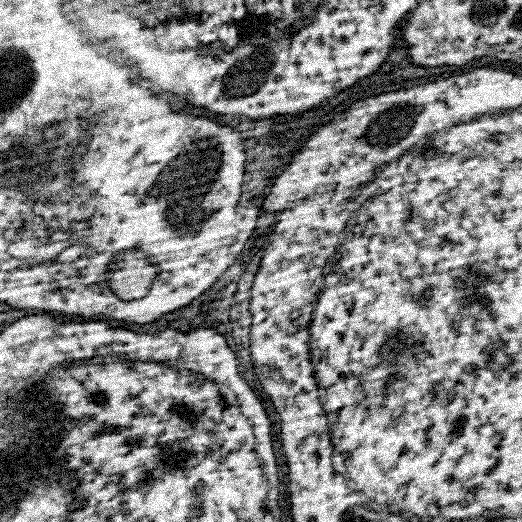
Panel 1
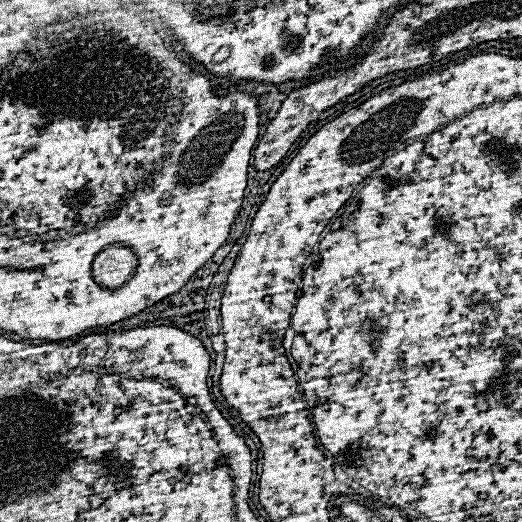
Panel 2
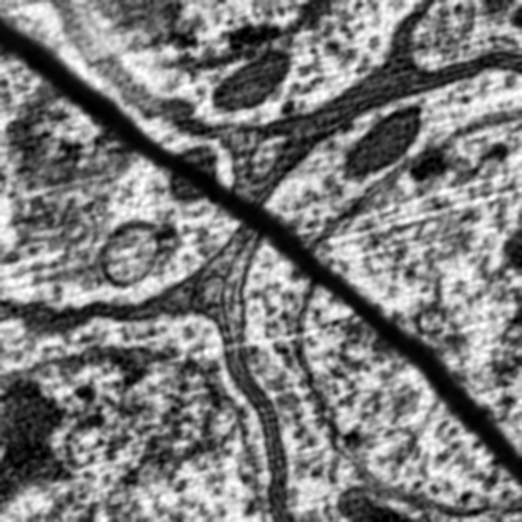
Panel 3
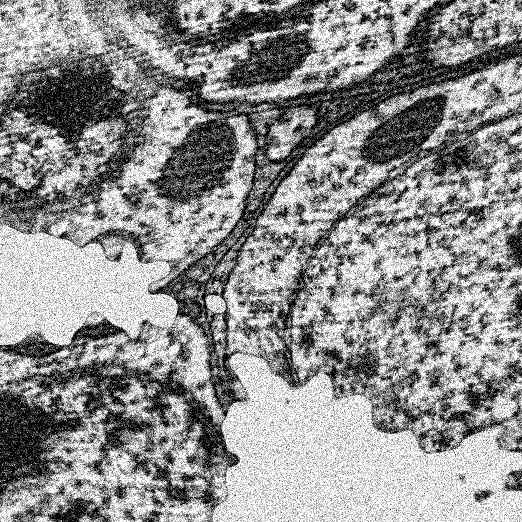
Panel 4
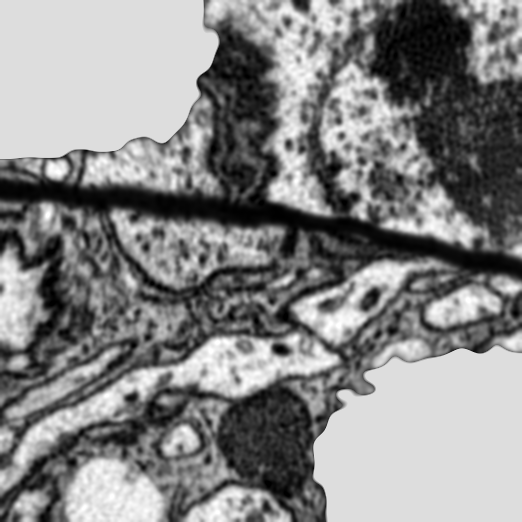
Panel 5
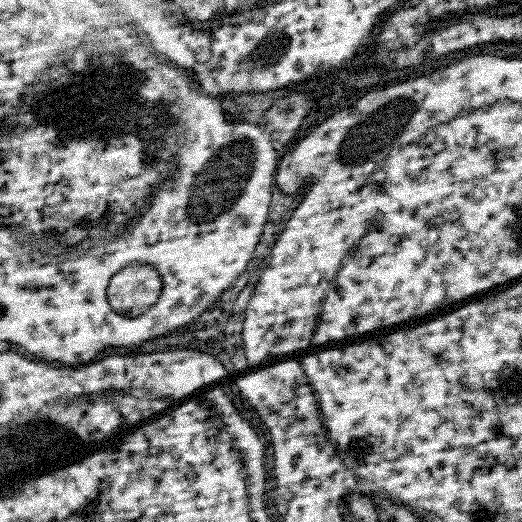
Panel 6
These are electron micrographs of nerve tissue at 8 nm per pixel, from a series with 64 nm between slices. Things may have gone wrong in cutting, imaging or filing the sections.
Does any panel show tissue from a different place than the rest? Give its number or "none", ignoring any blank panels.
5

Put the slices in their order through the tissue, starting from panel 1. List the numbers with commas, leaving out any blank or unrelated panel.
1, 3, 4, 6, 2

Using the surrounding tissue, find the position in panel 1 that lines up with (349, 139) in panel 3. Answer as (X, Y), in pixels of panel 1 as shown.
(348, 122)

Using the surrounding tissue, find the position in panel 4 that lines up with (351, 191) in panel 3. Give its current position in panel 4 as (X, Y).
(375, 174)

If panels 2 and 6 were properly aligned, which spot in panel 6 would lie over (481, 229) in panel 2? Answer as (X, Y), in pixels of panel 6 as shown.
(470, 229)

